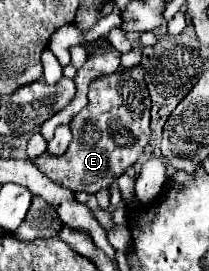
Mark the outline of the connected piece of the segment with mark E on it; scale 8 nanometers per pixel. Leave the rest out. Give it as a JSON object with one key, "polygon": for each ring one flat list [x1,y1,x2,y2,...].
{"polygon":[[136,65,134,69,120,69,118,73,94,81,94,85,90,85,86,109,82,109,70,121,70,125,72,125,72,143,68,151,62,157,40,155,38,159,34,159,34,163,46,177,62,185,64,189,84,191,88,195,94,195,100,189,108,189,126,169,130,169,140,159,150,139,150,97,144,83,144,71]]}

